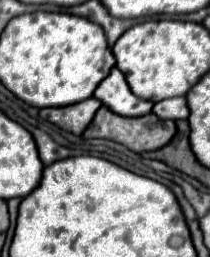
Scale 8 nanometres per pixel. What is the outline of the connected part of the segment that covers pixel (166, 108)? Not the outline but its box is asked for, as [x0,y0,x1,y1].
[154,97,190,121]

